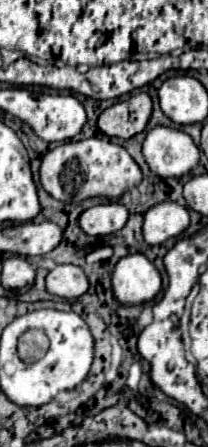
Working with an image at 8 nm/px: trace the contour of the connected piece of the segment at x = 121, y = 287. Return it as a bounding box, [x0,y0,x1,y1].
[112,254,162,304]

